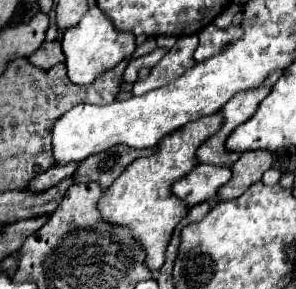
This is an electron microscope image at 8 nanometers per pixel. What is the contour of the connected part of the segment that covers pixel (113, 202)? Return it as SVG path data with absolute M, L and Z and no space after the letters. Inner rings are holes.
M212 114L210 118L200 118L198 122L190 122L190 126L184 126L180 132L176 130L174 134L166 136L158 144L156 154L152 154L150 158L134 160L124 170L124 174L114 180L114 184L104 192L104 196L98 202L102 218L134 230L134 236L138 238L138 242L142 242L142 246L148 252L146 266L150 270L158 270L164 264L166 246L172 238L172 232L190 210L190 206L184 200L172 194L172 184L184 178L198 164L196 158L198 146L206 142L210 136L214 136L222 124L224 124L222 114Z

